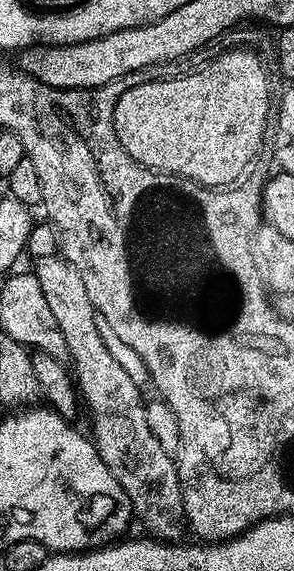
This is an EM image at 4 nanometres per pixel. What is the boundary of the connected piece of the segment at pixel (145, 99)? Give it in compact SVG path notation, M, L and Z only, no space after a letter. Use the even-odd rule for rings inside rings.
M231 49L195 73L165 77L163 81L149 81L126 89L114 108L116 135L124 151L128 151L128 155L132 155L132 159L146 169L169 173L171 177L181 177L193 181L195 185L226 187L237 182L255 164L254 156L262 140L265 137L267 140L268 122L272 117L270 81L266 78L266 69L261 60L263 58L257 52Z

